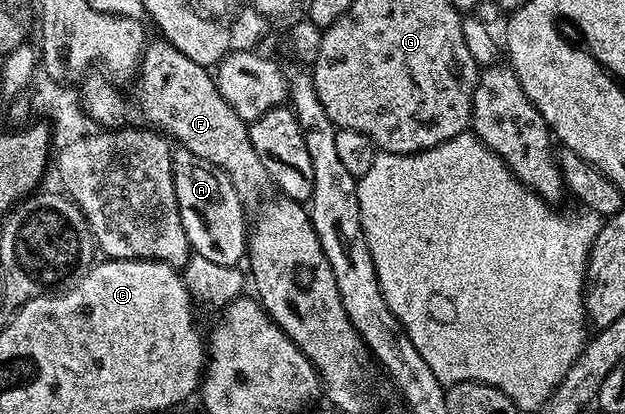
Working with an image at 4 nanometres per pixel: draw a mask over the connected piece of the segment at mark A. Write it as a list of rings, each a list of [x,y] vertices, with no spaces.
[[[183,146],[173,149],[172,175],[180,222],[183,224],[183,231],[187,234],[190,250],[196,255],[204,255],[213,263],[229,267],[238,266],[246,258],[248,252],[247,217],[245,221],[244,202],[239,199],[230,177],[221,168],[215,167],[207,159],[200,158],[199,155],[195,155]]]

